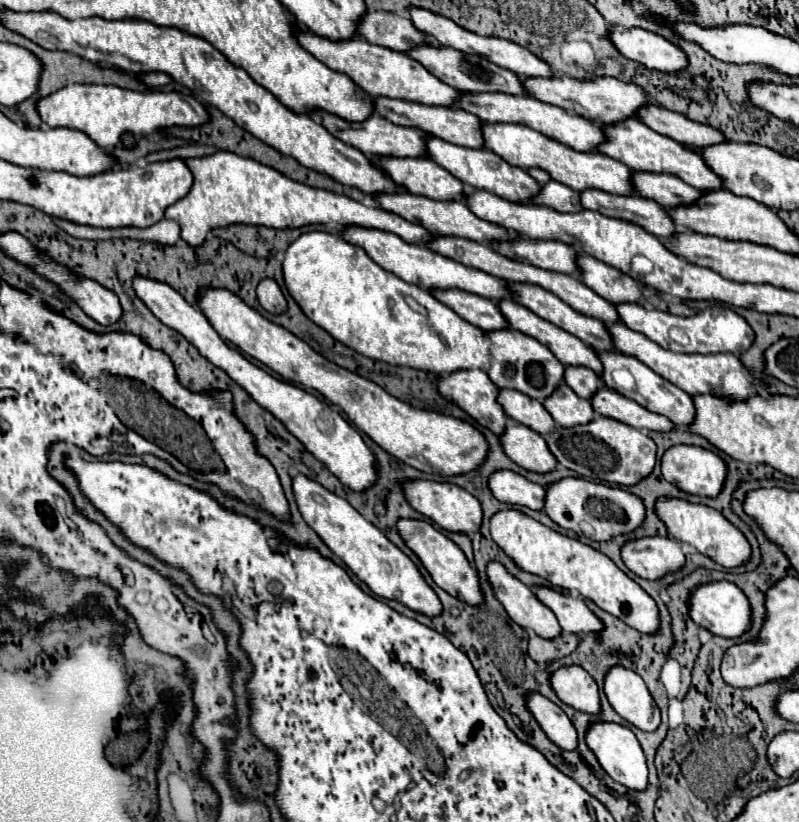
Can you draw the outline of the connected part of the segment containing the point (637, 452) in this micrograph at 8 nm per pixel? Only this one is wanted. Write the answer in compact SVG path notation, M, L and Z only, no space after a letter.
M596 415L592 421L576 427L556 425L554 431L544 435L544 441L560 465L592 481L634 485L652 471L656 461L656 445L646 431L604 415Z

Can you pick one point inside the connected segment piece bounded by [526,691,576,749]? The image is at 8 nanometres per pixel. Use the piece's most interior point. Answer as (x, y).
(550, 717)

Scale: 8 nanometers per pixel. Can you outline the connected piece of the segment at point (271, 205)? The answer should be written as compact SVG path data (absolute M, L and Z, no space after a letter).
M218 151L208 157L188 159L186 163L194 175L192 191L182 199L182 203L174 203L168 207L164 217L180 225L180 239L190 247L202 245L208 231L216 227L228 227L234 223L286 229L296 225L334 221L340 225L354 223L354 225L392 231L408 243L422 243L430 239L430 233L424 227L408 223L402 217L382 211L380 207L366 207L344 195L300 185L298 181L284 177L282 173L276 173L276 169L272 167L260 165L258 161L240 157L230 151Z

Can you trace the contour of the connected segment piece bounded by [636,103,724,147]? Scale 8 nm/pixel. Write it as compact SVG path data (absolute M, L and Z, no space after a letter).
M648 103L642 105L636 111L636 117L648 125L652 131L666 135L678 143L684 145L694 145L694 147L706 147L706 145L714 145L724 141L722 133L716 133L716 129L702 125L702 123L694 123L690 119L686 119L680 113L668 111L666 107L658 105L658 103Z

